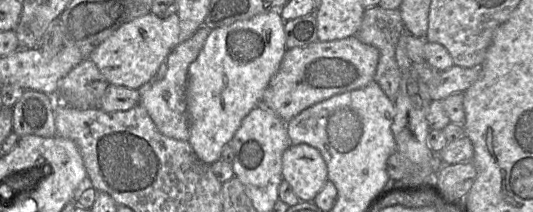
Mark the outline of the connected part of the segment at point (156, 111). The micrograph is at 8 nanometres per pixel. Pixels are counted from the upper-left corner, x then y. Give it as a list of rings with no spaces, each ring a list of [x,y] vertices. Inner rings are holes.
[[[202,25],[186,41],[176,45],[166,58],[167,72],[163,79],[152,79],[141,86],[139,91],[139,104],[143,106],[157,129],[163,135],[182,141],[189,141],[189,118],[187,110],[186,89],[188,81],[188,68],[199,55],[210,29]]]

